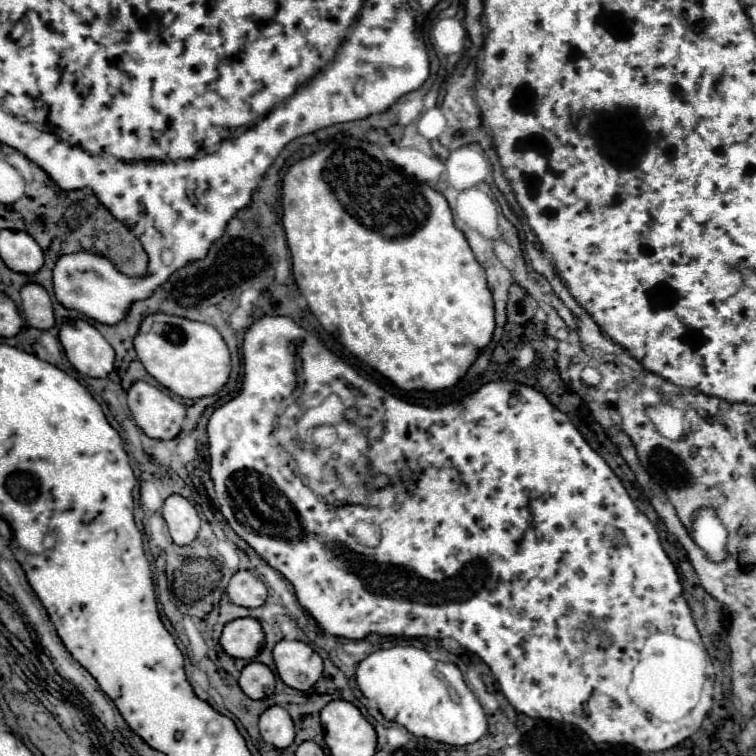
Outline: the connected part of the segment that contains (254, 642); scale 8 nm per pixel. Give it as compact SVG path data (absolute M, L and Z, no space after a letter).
M252 617L230 621L220 635L220 647L236 659L252 659L264 645L264 631Z

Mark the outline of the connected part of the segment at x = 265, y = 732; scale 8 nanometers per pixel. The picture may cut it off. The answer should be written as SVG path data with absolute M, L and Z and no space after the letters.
M274 705L260 715L260 735L274 749L286 749L294 741L294 723L286 709Z

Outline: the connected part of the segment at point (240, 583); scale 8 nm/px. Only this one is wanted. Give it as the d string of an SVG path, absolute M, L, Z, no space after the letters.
M238 571L226 589L230 601L240 607L260 607L268 597L266 585L250 571Z

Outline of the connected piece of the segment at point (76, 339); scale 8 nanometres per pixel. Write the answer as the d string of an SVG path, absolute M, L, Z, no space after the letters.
M84 319L70 321L60 327L58 339L68 361L84 375L106 377L114 369L112 345Z

